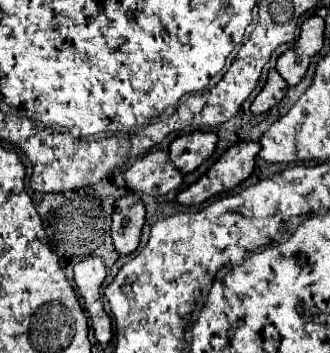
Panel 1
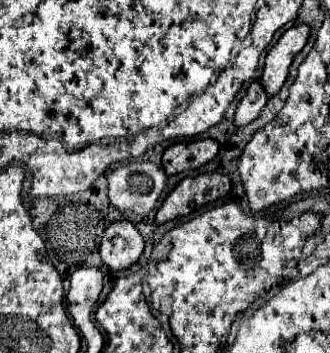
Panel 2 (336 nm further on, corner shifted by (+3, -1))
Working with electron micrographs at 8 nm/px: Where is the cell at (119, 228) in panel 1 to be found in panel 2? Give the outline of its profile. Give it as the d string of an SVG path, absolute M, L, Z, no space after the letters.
M130 221L112 223L102 237L100 257L112 271L124 271L132 267L144 251L144 239Z

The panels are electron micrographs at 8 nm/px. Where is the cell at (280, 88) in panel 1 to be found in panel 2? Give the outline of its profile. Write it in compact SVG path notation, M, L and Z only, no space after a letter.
M254 81L248 87L242 101L238 103L238 109L236 109L236 115L234 115L234 125L236 127L246 127L248 123L252 123L260 115L266 101L268 101L268 95L266 95L264 87L258 81Z

